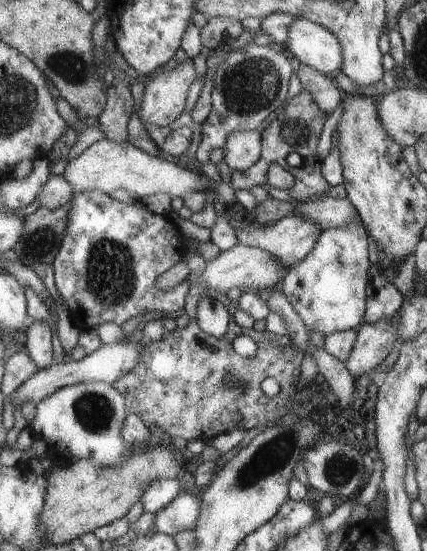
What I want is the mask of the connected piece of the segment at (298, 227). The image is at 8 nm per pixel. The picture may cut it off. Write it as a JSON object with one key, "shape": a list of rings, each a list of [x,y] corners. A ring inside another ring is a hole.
{"shape":[[[290,214],[274,224],[253,224],[248,229],[238,229],[239,243],[245,246],[264,248],[285,266],[298,265],[317,245],[317,241],[326,231],[325,227],[312,218],[305,218],[298,214]]]}

